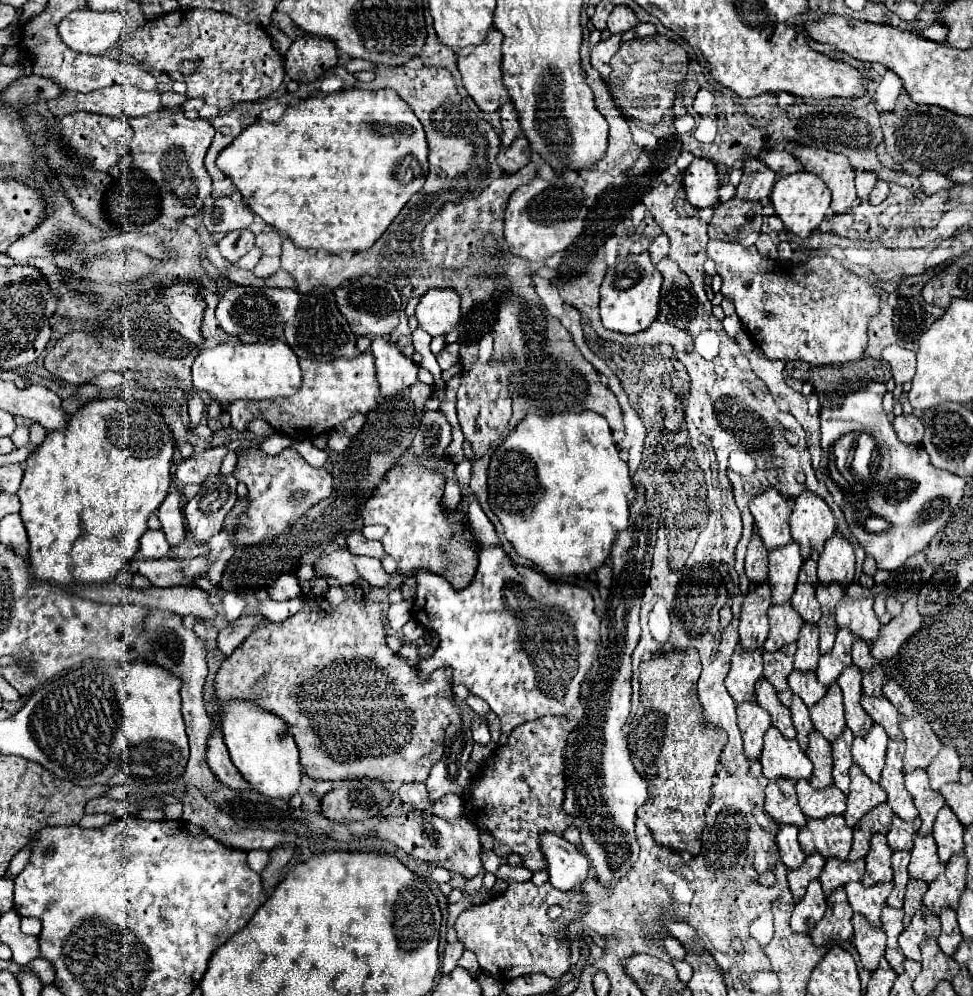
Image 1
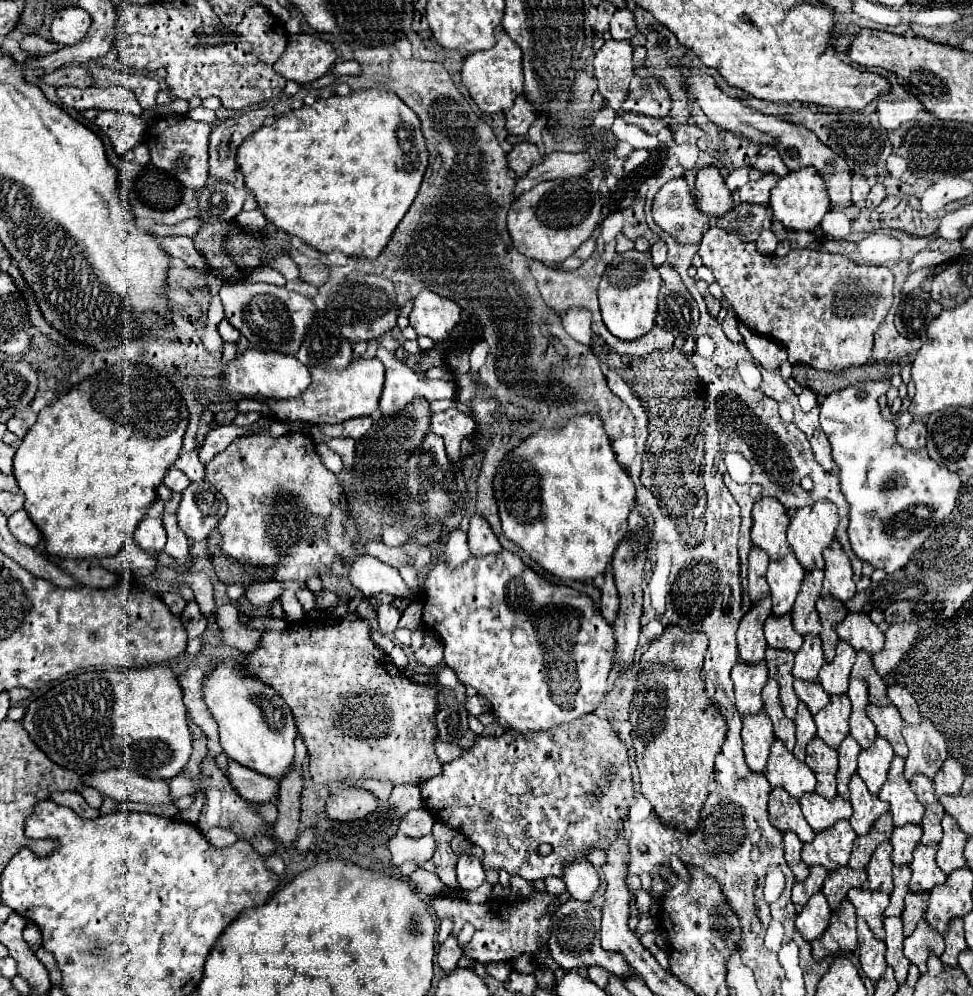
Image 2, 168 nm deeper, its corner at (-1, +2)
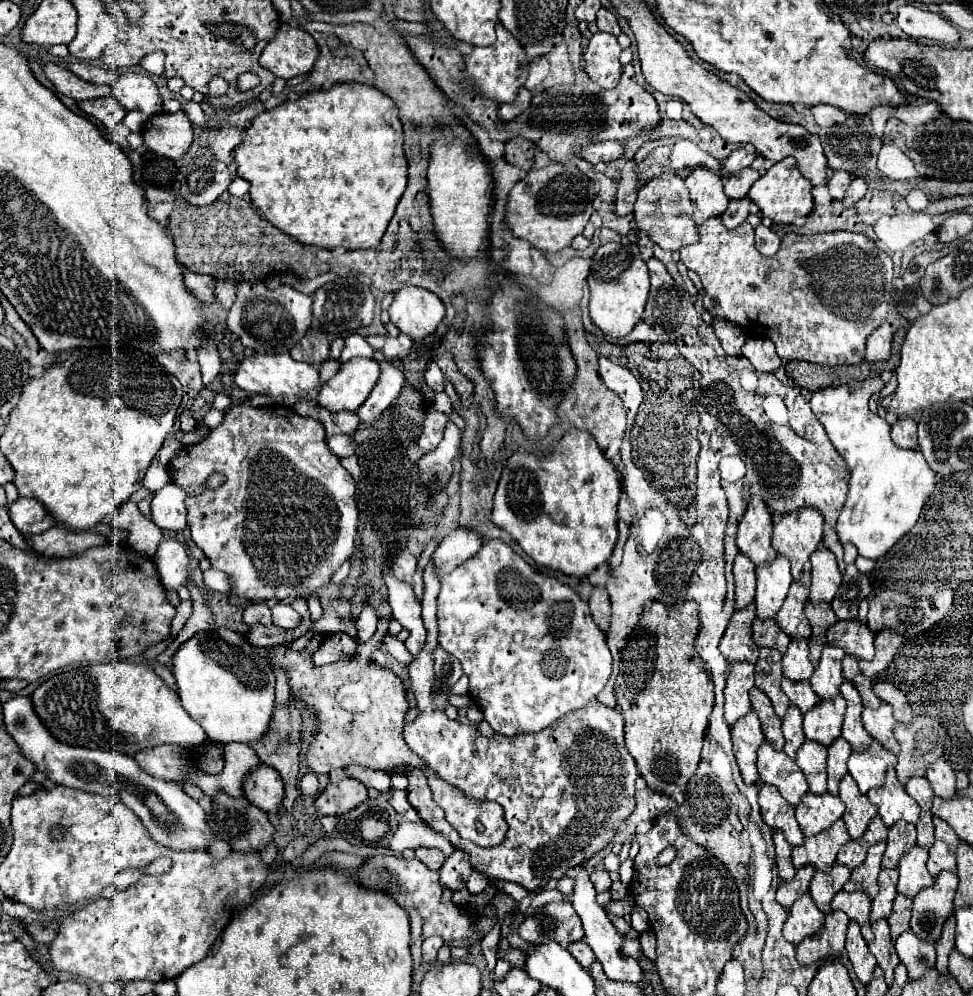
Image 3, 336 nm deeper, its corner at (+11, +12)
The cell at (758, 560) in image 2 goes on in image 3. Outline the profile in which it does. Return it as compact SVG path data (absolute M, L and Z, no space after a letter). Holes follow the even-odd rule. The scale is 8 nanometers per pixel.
M738 553L734 561L734 581L736 581L736 609L744 609L754 599L754 563L746 559L746 555Z

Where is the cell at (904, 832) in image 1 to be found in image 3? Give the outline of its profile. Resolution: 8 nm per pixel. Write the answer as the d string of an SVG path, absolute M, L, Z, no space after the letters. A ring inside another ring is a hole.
M906 821L894 823L894 827L888 827L888 841L886 843L888 843L888 847L882 857L882 867L892 869L898 865L900 855L906 849L910 849L912 845L916 845L916 827Z

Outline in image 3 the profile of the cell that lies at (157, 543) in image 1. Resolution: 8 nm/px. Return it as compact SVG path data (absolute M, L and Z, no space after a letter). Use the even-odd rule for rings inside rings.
M126 501L116 511L114 523L116 523L116 527L126 529L130 533L128 545L134 551L138 551L142 555L148 555L148 557L152 557L156 553L156 547L158 547L158 541L162 537L162 531L148 517L144 517L140 513L140 509L138 509L136 503Z

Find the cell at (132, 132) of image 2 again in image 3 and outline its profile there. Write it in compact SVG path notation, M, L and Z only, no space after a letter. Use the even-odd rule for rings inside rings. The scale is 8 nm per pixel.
M114 95L82 101L82 103L78 103L78 107L84 113L88 113L88 115L96 117L98 121L102 121L108 129L114 129L116 125L120 125L124 115L126 115L126 109L118 103L118 99L114 99Z

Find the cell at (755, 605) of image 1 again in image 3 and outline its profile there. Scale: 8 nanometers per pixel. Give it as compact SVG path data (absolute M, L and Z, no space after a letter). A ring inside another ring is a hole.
M750 603L744 609L734 611L726 633L720 641L720 651L728 661L750 661L756 663L758 647L752 641L752 621L756 619L756 607Z

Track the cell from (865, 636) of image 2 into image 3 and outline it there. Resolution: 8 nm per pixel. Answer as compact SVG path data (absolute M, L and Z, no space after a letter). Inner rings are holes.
M838 621L834 627L830 627L826 635L828 643L842 647L846 653L858 657L858 659L872 659L874 657L874 633L860 621Z

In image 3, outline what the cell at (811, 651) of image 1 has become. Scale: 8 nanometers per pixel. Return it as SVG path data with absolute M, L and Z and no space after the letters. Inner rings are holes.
M792 639L788 645L788 651L782 659L784 677L792 681L808 681L814 665L808 655L808 639Z

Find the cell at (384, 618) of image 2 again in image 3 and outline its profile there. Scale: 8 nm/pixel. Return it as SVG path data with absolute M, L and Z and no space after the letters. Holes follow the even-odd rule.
M364 605L358 621L356 621L356 629L358 629L358 643L368 641L374 631L376 631L376 623L378 623L378 615L370 605Z

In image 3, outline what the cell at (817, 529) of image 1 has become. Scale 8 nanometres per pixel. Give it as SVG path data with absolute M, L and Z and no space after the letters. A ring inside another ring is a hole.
M800 507L798 511L784 513L778 523L774 523L772 545L776 551L790 559L792 577L798 579L804 571L810 553L822 541L824 515L814 507Z

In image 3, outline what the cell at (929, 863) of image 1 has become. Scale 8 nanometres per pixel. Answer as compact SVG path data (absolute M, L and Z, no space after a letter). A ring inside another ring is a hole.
M910 847L906 855L902 855L898 863L898 893L906 897L914 897L922 887L930 887L934 883L934 877L926 869L928 861L928 849L926 847Z

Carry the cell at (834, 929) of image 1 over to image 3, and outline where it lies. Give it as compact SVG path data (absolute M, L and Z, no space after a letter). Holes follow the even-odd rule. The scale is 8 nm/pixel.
M842 911L828 913L822 929L818 929L814 935L806 937L802 943L796 945L798 963L810 965L826 957L838 957L844 951L846 925L848 917Z

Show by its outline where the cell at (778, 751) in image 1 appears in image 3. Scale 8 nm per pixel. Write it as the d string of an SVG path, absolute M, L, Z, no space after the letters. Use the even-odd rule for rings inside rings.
M764 741L758 749L758 773L762 783L778 787L780 795L794 807L808 791L802 769L788 755L784 755L784 751L776 751L768 741Z

